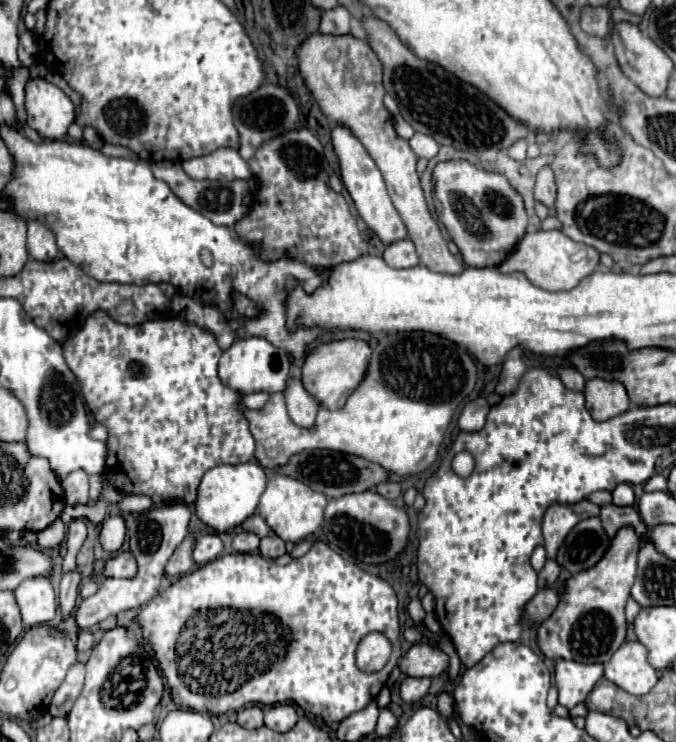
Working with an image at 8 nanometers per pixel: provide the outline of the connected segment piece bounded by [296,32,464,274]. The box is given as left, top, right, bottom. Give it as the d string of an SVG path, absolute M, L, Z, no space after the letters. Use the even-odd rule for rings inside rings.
M312 34L300 48L296 50L298 56L298 66L300 74L320 104L322 112L334 122L334 124L344 124L348 126L362 146L368 150L376 166L380 168L384 176L384 184L388 188L388 194L400 212L408 238L414 242L416 252L420 256L420 264L430 268L432 272L440 274L460 274L464 270L464 264L460 258L450 254L446 246L446 238L442 236L438 224L428 212L422 188L420 188L420 178L416 174L416 154L410 150L408 142L398 138L394 126L392 126L392 116L384 108L384 84L382 84L382 64L376 52L372 52L370 44L366 40L354 38L352 34L344 36L330 36L330 34ZM378 110L380 110L380 130L378 130Z

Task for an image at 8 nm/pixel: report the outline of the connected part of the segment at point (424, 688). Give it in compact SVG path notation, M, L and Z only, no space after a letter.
M404 678L400 684L400 696L404 702L418 702L422 696L428 694L430 678Z

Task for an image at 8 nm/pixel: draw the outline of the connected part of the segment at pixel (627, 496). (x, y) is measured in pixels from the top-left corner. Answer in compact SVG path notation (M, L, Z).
M618 484L614 490L612 490L612 498L614 498L614 504L620 504L620 506L628 506L628 504L634 504L634 490L630 484Z

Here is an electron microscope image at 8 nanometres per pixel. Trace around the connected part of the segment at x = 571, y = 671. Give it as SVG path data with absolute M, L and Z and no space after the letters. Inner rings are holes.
M558 660L556 664L556 686L558 686L558 702L568 710L578 702L584 702L596 682L602 678L602 664L580 664L574 660Z

